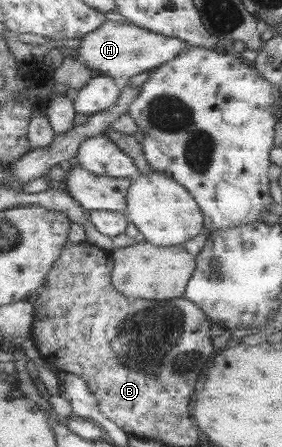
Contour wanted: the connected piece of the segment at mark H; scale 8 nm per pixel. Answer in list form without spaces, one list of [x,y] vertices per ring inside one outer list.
[[[112,22],[106,23],[96,31],[84,36],[77,48],[78,59],[93,70],[98,70],[100,76],[110,76],[119,81],[134,77],[142,71],[150,71],[168,63],[176,56],[186,51],[188,43],[179,37],[168,37],[141,28],[139,25]]]

